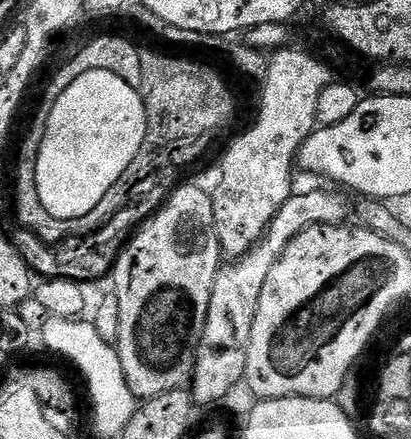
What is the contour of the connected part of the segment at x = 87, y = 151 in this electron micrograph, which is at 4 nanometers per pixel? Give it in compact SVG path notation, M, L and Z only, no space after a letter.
M106 70L79 76L79 80L75 80L75 84L71 84L71 88L67 88L59 100L55 100L47 120L43 144L37 157L37 187L43 208L62 216L91 213L99 200L107 196L109 187L119 181L123 172L127 172L135 156L139 156L139 148L143 148L146 136L147 112L138 87L127 84L127 80Z

